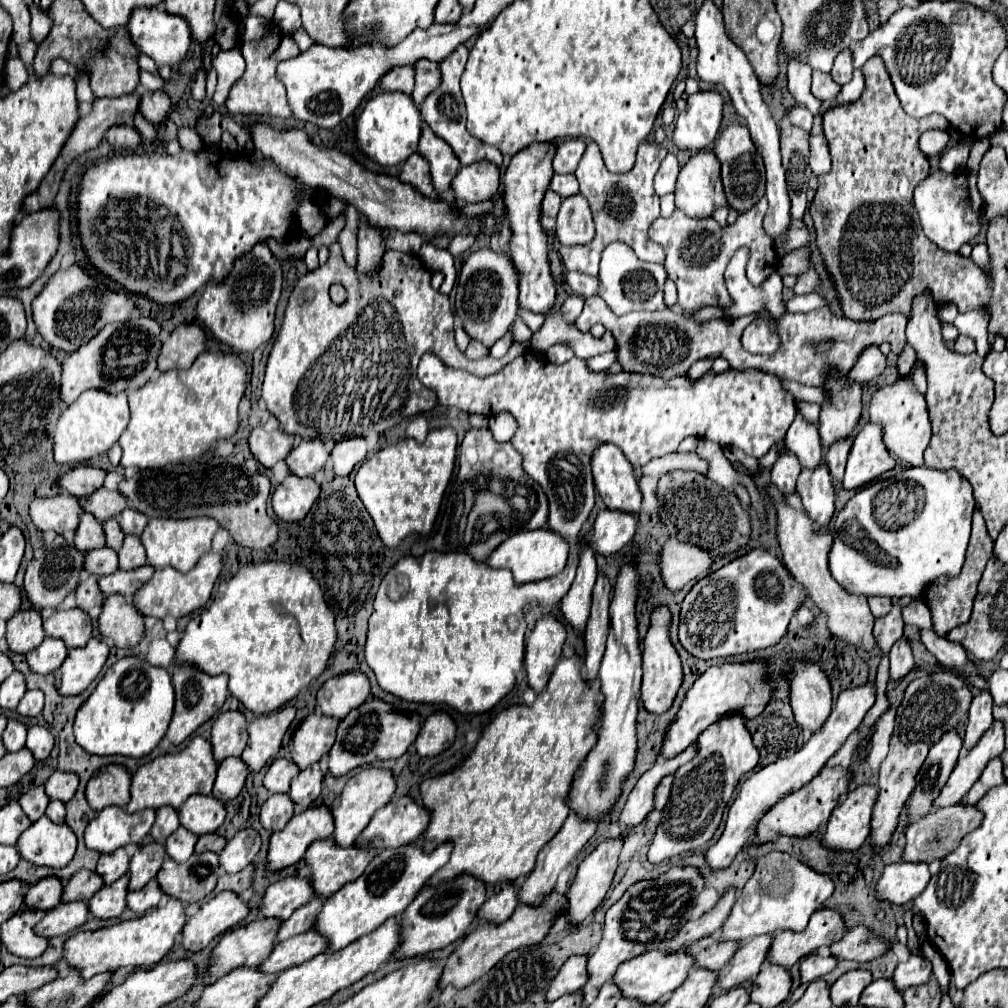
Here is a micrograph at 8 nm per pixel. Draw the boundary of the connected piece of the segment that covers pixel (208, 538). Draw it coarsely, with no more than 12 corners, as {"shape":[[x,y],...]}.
{"shape":[[152,518],[148,564],[190,572],[212,546],[212,518]]}

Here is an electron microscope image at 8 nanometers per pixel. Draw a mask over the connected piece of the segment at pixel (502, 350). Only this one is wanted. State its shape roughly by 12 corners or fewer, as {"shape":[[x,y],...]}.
{"shape":[[508,331],[491,348],[490,356],[501,358],[514,343]]}

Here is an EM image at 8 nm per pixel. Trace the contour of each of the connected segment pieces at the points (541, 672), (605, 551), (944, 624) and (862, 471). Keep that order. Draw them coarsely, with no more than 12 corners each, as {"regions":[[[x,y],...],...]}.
{"regions":[[[542,614],[526,642],[526,676],[540,692],[562,656],[566,628]],[[602,510],[586,542],[596,554],[622,550],[638,516]],[[982,514],[960,576],[924,590],[934,632],[946,636],[968,622],[978,582],[992,556]],[[880,426],[854,438],[842,486],[860,488],[892,470]]]}

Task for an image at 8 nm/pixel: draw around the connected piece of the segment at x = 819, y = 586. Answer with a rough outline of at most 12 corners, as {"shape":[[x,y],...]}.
{"shape":[[776,486],[776,530],[786,568],[828,616],[836,638],[878,644],[864,596],[828,568],[832,534],[790,508]]}

